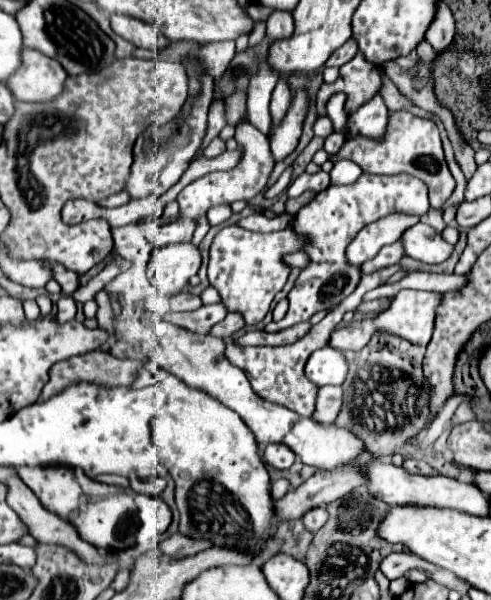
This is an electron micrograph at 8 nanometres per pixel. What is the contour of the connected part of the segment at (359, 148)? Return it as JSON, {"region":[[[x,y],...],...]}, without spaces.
{"region":[[[404,110],[388,112],[386,132],[380,140],[366,138],[366,136],[354,136],[350,140],[344,140],[342,148],[336,154],[332,154],[330,160],[338,162],[342,158],[354,160],[364,172],[370,172],[370,174],[394,174],[394,170],[400,170],[400,172],[420,178],[428,186],[428,196],[430,196],[432,208],[440,208],[456,186],[454,178],[446,166],[446,160],[444,160],[442,142],[440,142],[436,124],[432,120],[418,118]]]}

